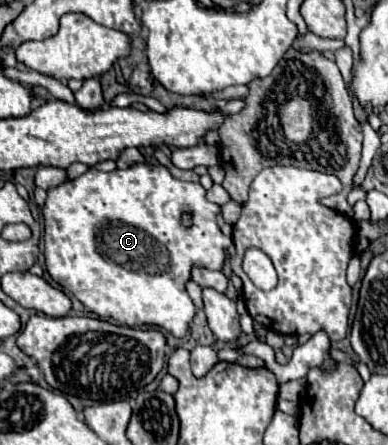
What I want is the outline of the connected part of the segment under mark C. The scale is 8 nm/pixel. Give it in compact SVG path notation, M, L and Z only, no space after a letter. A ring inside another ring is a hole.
M136 164L130 170L114 170L114 172L100 172L98 168L92 166L88 172L84 172L76 180L64 182L56 188L50 188L46 204L42 208L42 214L44 214L45 268L56 284L60 284L64 290L72 292L90 312L94 312L98 318L102 318L106 322L124 324L124 326L142 326L142 324L160 326L168 332L172 332L178 338L182 338L188 332L188 326L190 326L194 312L196 312L196 308L194 308L194 304L192 304L192 300L190 300L190 296L184 288L184 282L190 278L192 266L204 266L204 268L210 268L210 270L220 270L225 259L225 251L228 246L233 244L232 237L224 235L218 228L220 206L206 200L206 190L200 184L176 180L164 166L152 166L152 164ZM184 214L190 216L190 226L182 224Z

